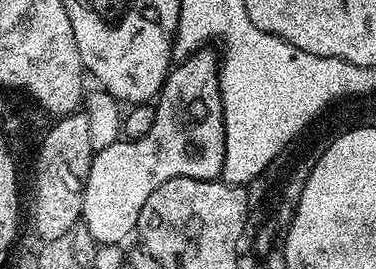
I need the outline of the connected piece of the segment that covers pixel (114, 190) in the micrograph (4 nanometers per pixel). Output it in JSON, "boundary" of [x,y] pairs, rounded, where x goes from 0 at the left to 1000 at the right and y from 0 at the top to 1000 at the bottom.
{"boundary":[[[543,175],[524,186],[484,234],[468,238],[444,275],[434,331],[410,379],[415,442],[391,502],[359,520],[319,517],[245,580],[221,714],[215,822],[266,914],[324,914],[335,881],[362,862],[359,833],[375,770],[386,770],[386,740],[396,740],[396,725],[418,710],[428,680],[463,658],[566,673],[590,647],[604,587],[604,483],[593,476],[593,372],[582,335],[588,212],[574,186],[569,197],[561,182],[569,178]]]}

